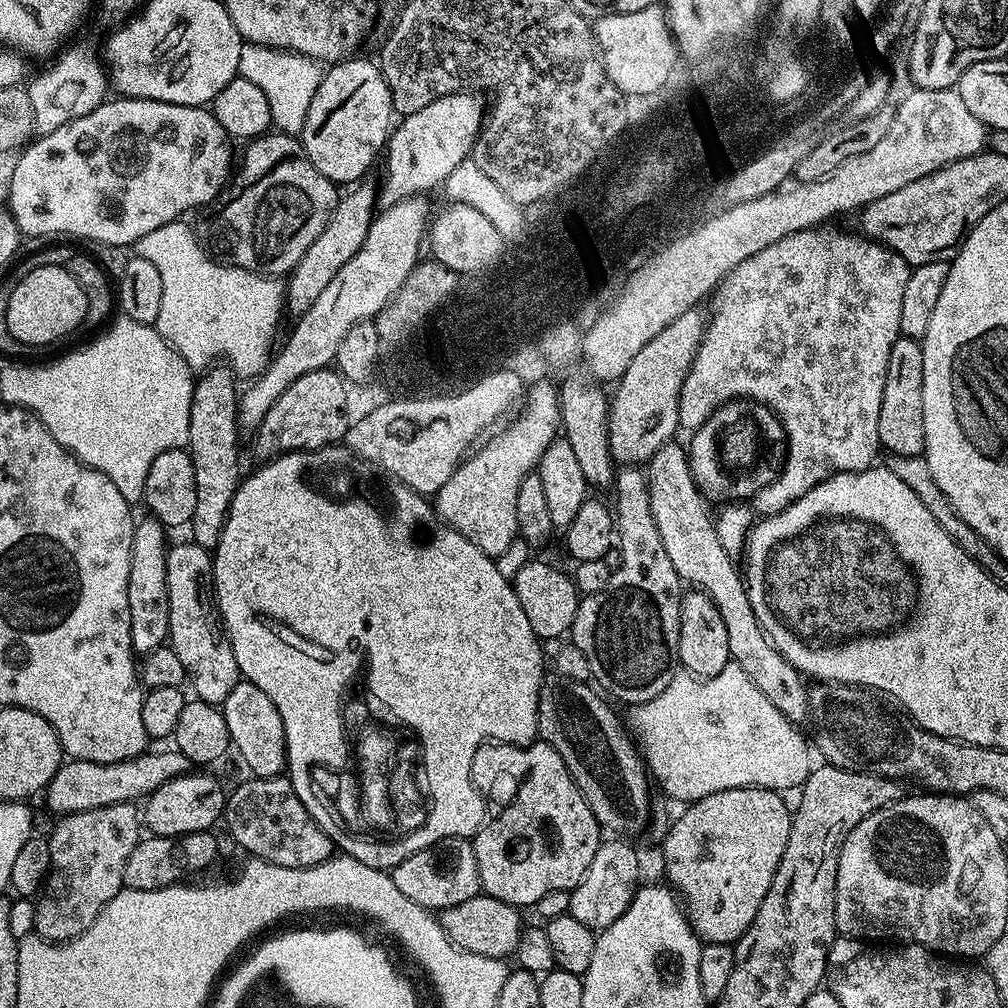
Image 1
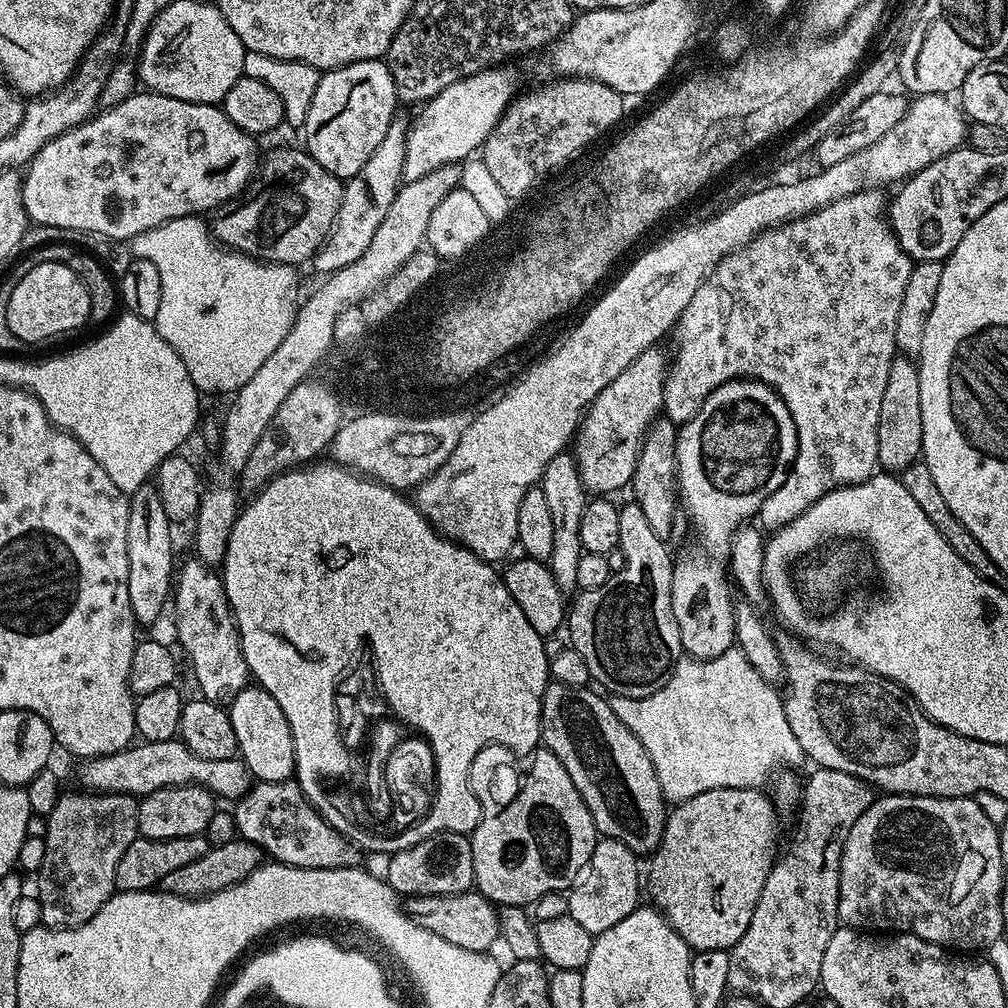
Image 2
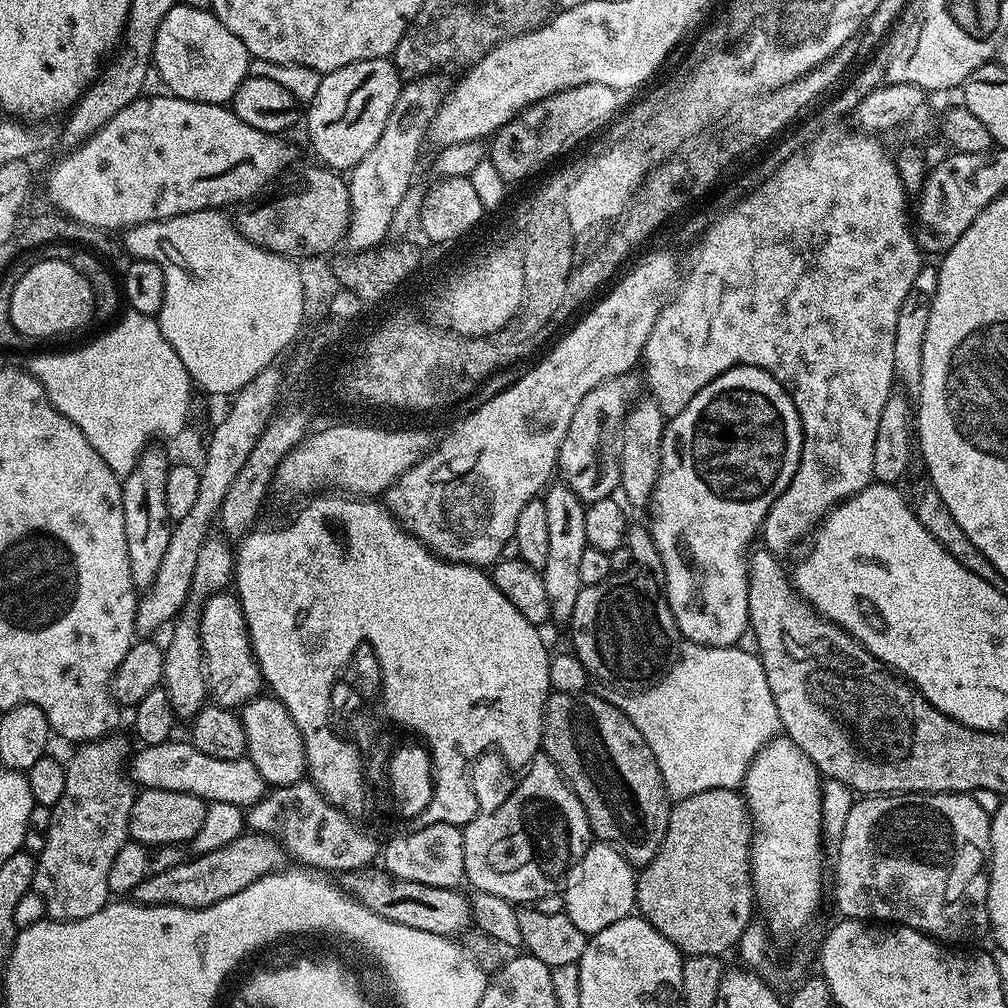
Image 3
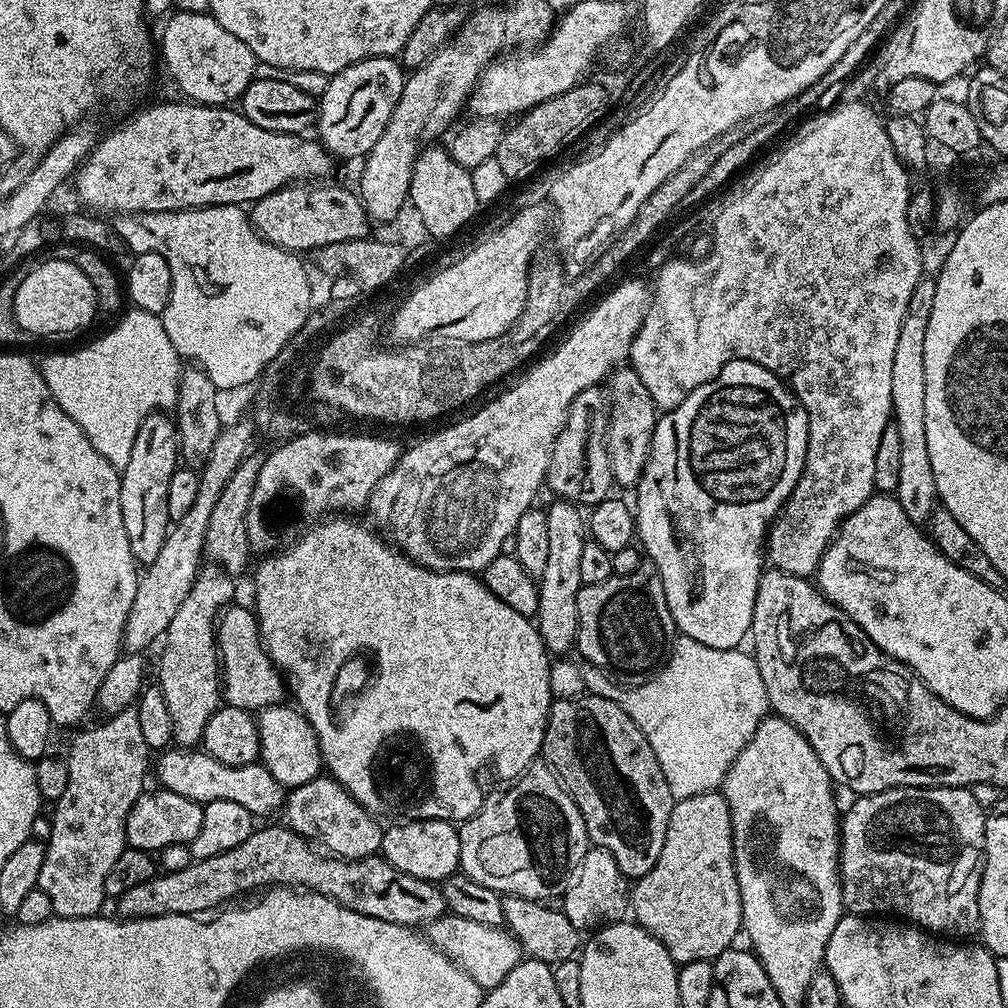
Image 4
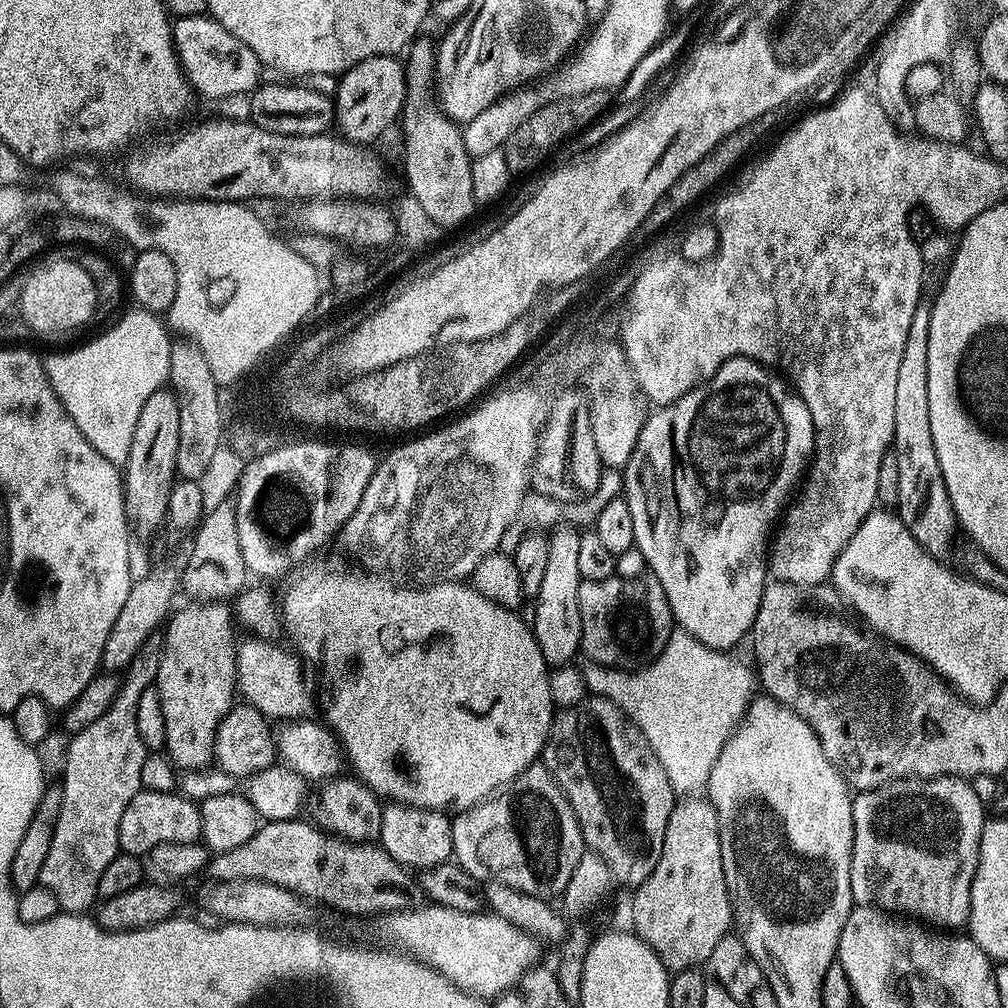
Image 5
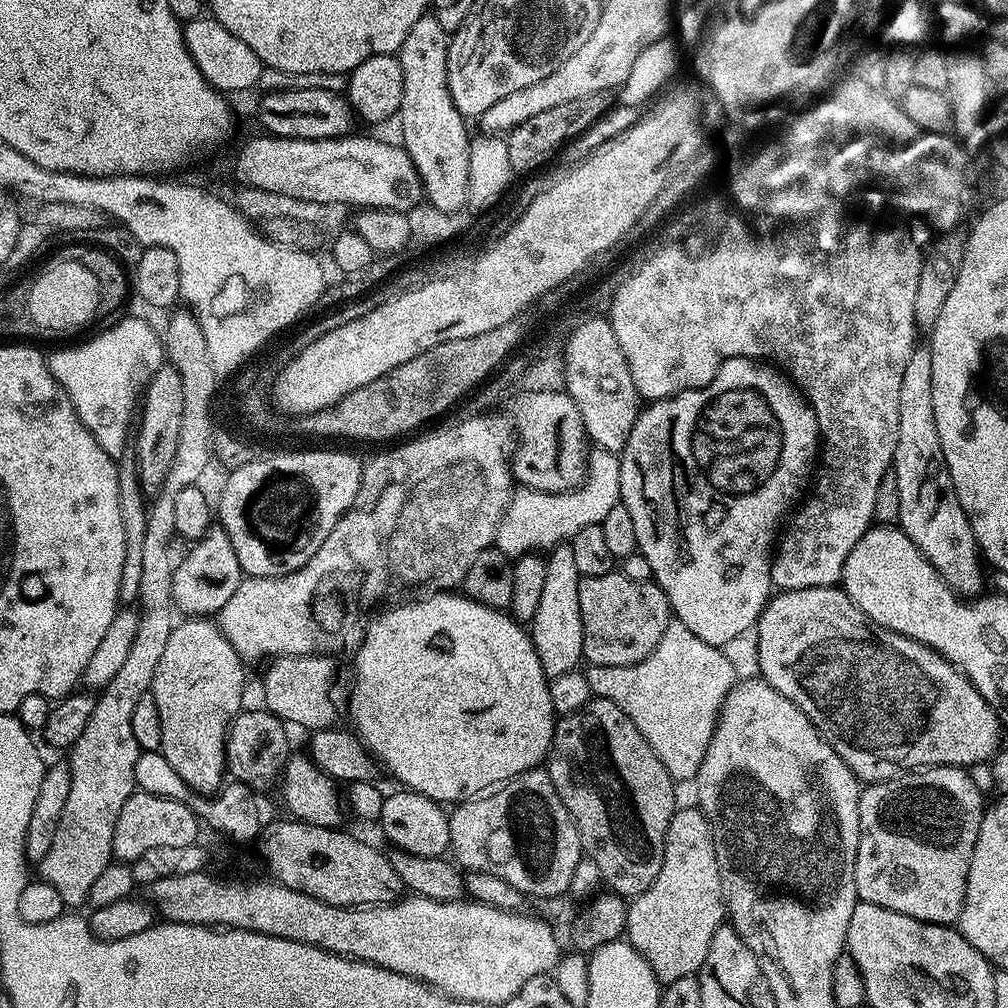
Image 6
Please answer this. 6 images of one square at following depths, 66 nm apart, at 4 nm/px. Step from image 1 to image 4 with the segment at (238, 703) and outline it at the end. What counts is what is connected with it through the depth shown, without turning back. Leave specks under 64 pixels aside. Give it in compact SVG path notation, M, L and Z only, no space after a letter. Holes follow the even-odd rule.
M281 702L269 708L261 708L256 716L260 739L258 760L266 766L266 770L270 770L270 774L274 774L279 784L291 790L321 775L322 761L318 738L307 718L299 708L287 708L286 705L287 703Z

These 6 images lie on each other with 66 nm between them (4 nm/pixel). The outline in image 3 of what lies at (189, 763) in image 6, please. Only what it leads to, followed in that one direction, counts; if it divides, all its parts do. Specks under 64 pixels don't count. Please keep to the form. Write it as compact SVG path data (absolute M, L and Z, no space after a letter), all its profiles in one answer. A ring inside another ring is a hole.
M209 534L198 550L198 563L194 566L192 588L188 591L189 600L180 609L180 615L171 625L172 637L164 648L164 678L162 687L168 691L174 714L181 721L191 721L200 713L209 699L208 682L204 679L204 655L200 641L201 602L215 594L225 591L234 580L234 550L227 536Z

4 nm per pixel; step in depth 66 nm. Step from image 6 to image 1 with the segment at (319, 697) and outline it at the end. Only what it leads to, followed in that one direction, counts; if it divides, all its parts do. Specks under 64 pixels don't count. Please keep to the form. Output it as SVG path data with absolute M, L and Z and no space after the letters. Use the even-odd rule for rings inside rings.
M185 538L181 544L172 544L166 558L166 594L170 602L170 622L167 643L182 661L187 679L199 699L207 704L223 705L226 694L234 690L242 677L232 653L232 646L222 638L222 624L213 593L205 582L212 578L213 553Z

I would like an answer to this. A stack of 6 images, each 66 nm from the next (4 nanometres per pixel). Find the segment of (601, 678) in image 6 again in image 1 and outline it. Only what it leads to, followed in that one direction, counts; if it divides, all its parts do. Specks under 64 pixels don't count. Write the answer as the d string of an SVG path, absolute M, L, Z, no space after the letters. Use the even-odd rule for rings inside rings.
M728 663L718 674L697 678L678 674L662 694L646 703L631 705L624 720L642 749L651 777L658 780L672 800L691 802L731 788L799 789L814 767L813 749L800 737L801 729L785 716L750 682L742 666Z

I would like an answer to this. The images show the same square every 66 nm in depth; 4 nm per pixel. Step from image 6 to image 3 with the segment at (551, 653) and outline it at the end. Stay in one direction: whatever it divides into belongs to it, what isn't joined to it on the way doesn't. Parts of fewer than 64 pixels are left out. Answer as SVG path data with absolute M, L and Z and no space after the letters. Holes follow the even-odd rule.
M563 482L553 483L543 493L542 499L546 506L548 533L550 533L550 555L546 557L546 566L542 569L546 598L550 598L551 619L568 622L574 614L574 602L578 602L578 594L582 587L578 574L578 570L581 569L582 554L588 549L584 513L586 505L578 498L578 494L574 494L574 490L570 490Z

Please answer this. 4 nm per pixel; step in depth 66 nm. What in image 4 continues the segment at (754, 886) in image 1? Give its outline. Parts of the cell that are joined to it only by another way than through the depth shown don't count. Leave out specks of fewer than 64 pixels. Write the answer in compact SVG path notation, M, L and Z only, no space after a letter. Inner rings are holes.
M723 791L694 794L673 803L670 822L666 826L666 842L662 842L662 854L658 854L658 862L654 862L650 871L631 885L630 912L636 915L633 916L635 923L658 938L662 946L666 946L677 966L699 960L713 961L737 943L736 935L741 935L744 915L742 894L738 890L738 878L734 870L730 806Z

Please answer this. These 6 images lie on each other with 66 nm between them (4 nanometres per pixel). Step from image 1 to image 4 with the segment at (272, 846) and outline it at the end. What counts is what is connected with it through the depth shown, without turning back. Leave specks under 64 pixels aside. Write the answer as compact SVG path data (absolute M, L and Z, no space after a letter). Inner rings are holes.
M321 774L302 786L291 789L282 805L285 825L311 843L318 843L327 853L345 860L360 860L375 855L381 846L381 823L357 803L332 777Z

